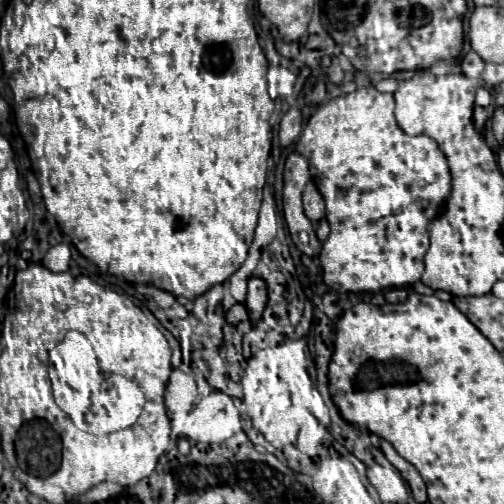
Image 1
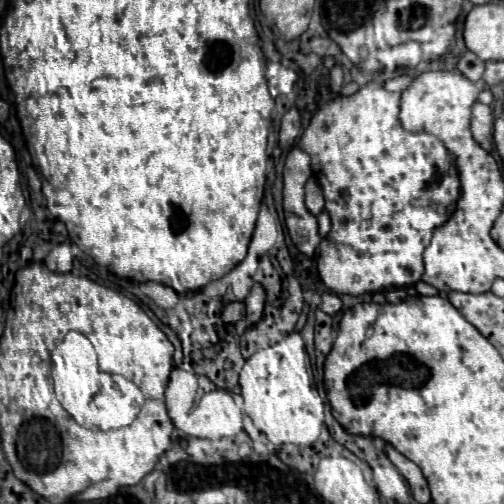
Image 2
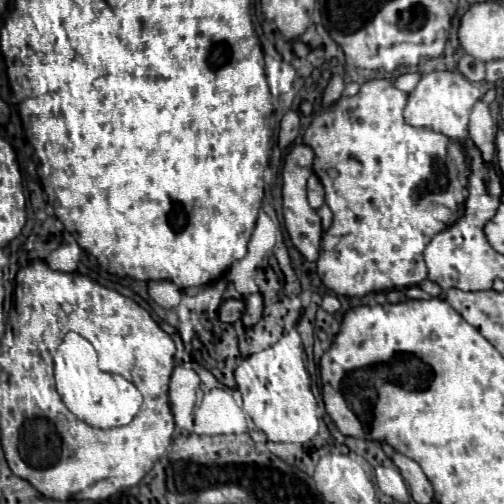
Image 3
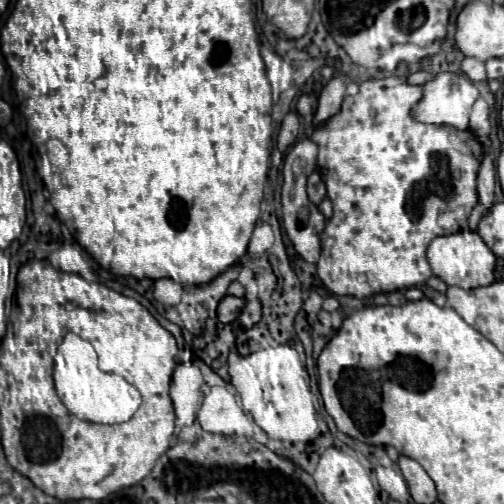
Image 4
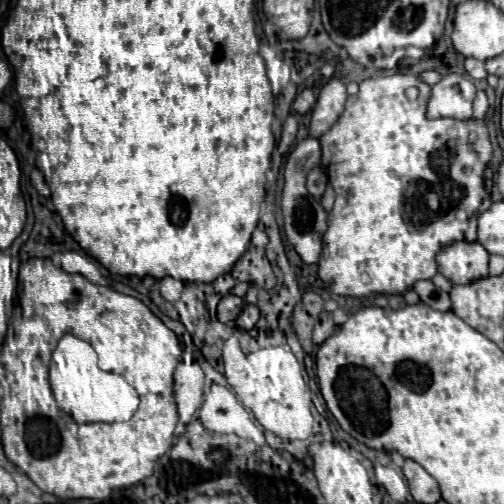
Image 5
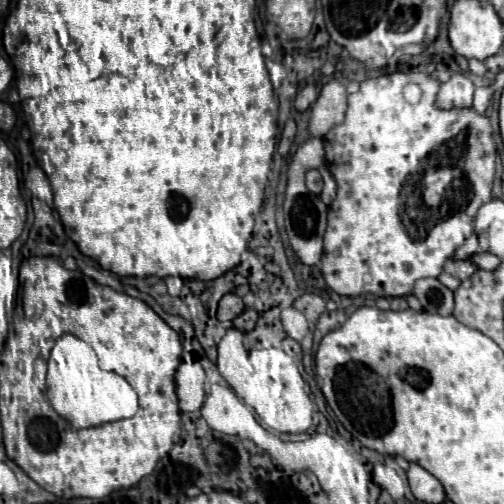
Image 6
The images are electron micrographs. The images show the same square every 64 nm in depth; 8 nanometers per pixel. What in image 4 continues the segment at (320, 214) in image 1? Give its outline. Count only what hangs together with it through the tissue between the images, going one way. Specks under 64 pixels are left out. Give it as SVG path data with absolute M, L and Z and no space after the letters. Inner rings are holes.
M312 172L308 176L308 198L314 202L314 204L320 204L324 198L326 198L326 186L320 178L318 172Z

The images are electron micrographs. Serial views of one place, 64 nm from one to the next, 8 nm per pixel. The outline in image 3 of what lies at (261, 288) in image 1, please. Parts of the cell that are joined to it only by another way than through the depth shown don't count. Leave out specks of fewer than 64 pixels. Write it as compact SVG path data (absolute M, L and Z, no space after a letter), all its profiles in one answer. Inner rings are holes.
M250 294L246 300L246 312L242 316L244 326L254 326L262 318L262 294Z

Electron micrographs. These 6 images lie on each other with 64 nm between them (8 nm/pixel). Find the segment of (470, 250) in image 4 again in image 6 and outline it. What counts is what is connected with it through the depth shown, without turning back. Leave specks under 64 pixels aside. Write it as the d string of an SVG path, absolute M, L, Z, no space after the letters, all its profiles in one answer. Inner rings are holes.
M450 256L446 260L446 264L444 264L444 272L454 276L454 278L458 278L460 282L468 280L468 276L472 276L476 270L478 270L478 266L474 264L474 260L470 256L464 258L464 260L456 260L454 256Z

